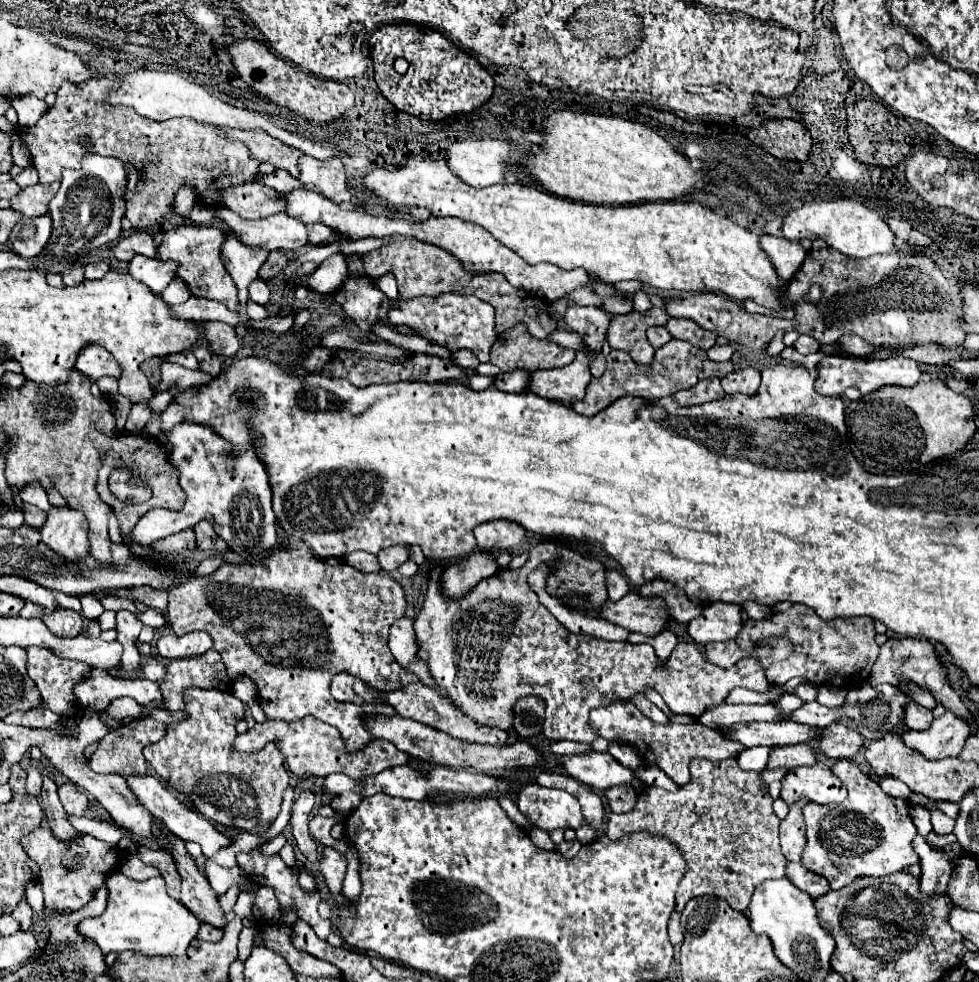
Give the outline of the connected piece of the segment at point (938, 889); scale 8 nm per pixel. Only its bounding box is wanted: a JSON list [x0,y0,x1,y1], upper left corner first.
[912,835,952,895]

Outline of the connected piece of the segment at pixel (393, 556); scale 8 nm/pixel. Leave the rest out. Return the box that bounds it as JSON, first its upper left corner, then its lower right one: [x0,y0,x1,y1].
[378,545,408,573]

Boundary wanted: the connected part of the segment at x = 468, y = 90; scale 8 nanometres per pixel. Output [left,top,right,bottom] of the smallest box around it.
[370,25,494,119]

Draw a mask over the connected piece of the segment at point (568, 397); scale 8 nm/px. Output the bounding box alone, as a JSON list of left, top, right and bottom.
[526,351,590,401]

